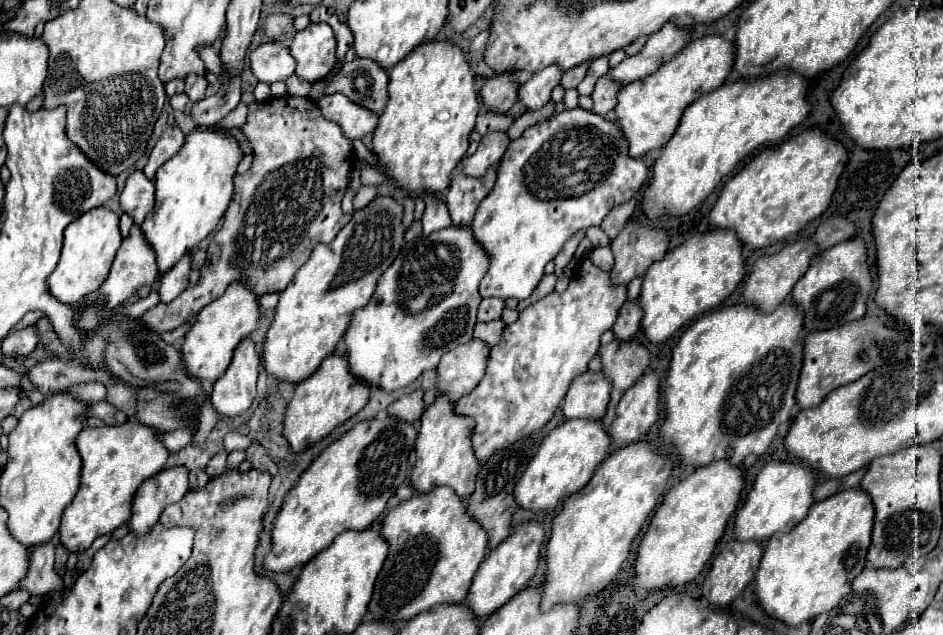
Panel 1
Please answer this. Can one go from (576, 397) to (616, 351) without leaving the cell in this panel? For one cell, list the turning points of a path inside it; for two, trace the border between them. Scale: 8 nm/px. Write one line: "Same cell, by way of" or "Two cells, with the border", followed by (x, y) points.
Two cells, with the border (601, 370), (606, 374), (606, 377), (613, 383), (613, 387), (611, 390), (611, 401), (608, 405), (608, 408)

